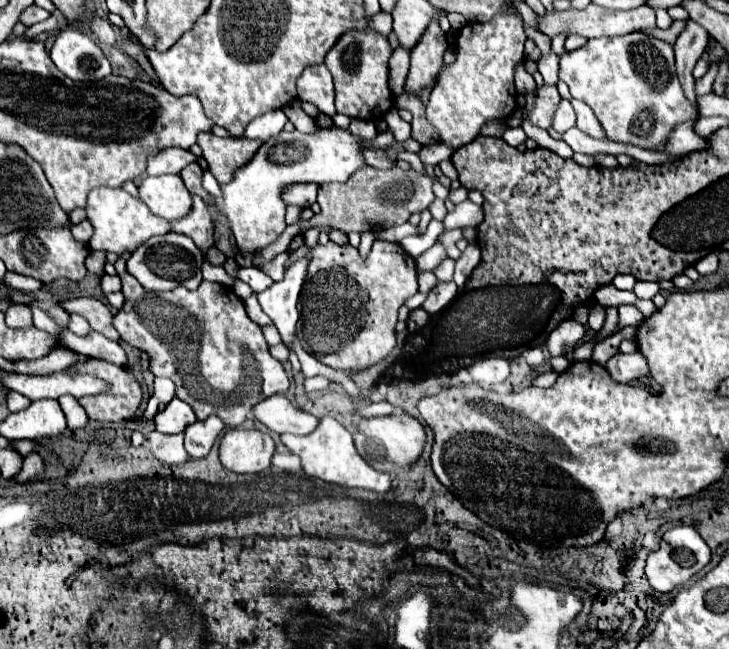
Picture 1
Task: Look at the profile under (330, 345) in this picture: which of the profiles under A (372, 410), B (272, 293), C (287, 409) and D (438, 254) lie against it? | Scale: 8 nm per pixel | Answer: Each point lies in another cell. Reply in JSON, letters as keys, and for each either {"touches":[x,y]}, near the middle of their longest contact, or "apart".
{"A":"apart","B":{"touches":[299,315]},"C":"apart","D":{"touches":[415,265]}}

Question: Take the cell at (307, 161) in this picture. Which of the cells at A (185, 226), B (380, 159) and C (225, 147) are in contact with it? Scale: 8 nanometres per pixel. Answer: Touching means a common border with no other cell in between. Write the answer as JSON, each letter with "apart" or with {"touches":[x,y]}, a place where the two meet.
{"A":{"touches":[209,213]},"B":{"touches":[364,157]},"C":{"touches":[243,166]}}

